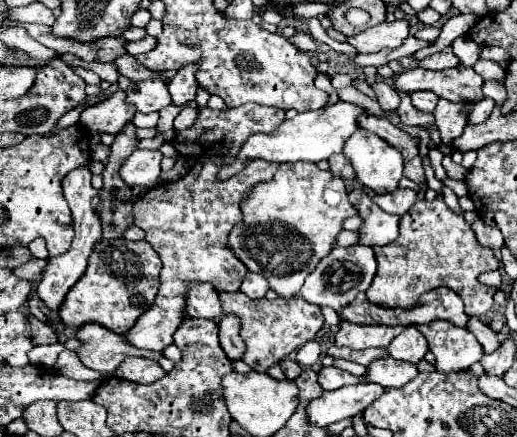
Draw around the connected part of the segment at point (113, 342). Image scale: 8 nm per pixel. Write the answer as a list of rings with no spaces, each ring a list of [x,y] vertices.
[[[85,324],[77,330],[77,338],[83,342],[81,350],[77,352],[83,366],[97,370],[97,372],[113,372],[125,356],[137,354],[151,360],[161,360],[163,352],[143,352],[133,344],[127,344],[125,334],[115,334],[99,324]]]

